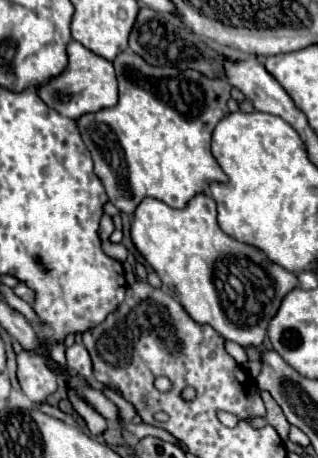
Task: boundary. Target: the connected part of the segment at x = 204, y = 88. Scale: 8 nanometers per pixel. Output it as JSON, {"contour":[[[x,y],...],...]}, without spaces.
{"contour":[[[132,50],[120,52],[112,60],[112,64],[118,80],[116,106],[82,114],[76,120],[82,142],[92,154],[94,172],[102,180],[108,200],[126,214],[132,214],[138,206],[138,200],[146,196],[158,198],[172,208],[184,208],[188,200],[194,194],[204,192],[212,180],[226,182],[224,172],[210,152],[210,136],[218,120],[228,112],[226,104],[232,86],[224,78],[208,78],[198,70],[150,66],[142,56]]]}

